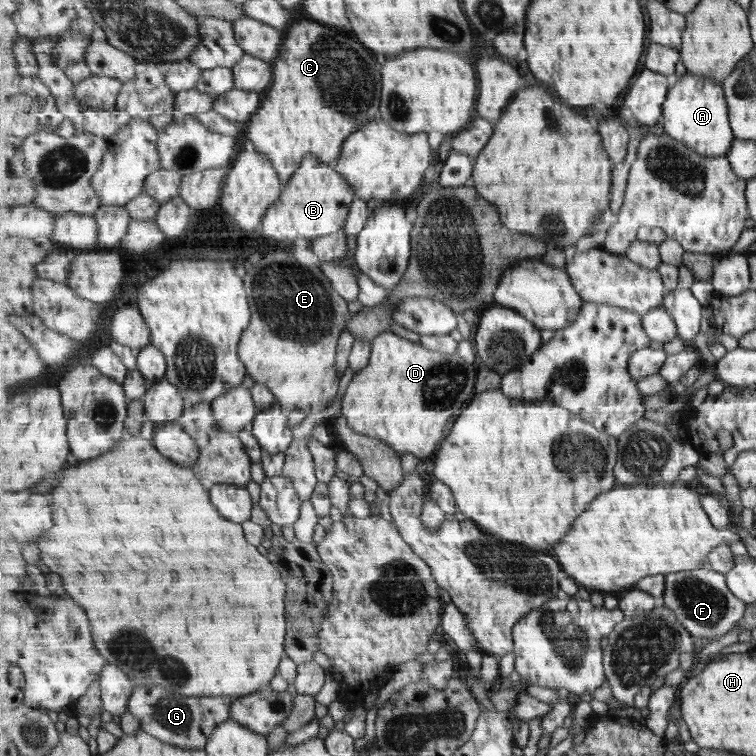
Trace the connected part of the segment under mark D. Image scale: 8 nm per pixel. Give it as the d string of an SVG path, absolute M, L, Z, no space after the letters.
M383 330L372 340L373 348L369 364L352 377L341 402L341 412L349 427L364 436L384 441L397 453L410 452L418 460L435 457L441 444L448 439L449 420L461 416L476 393L480 366L468 364L457 354L445 354L425 348L423 344L410 342L390 330Z

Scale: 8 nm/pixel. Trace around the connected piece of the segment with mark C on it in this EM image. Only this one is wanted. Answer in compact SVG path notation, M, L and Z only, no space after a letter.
M313 19L294 21L285 30L283 50L272 61L272 67L272 86L264 93L257 114L246 124L247 138L272 161L283 184L287 184L307 155L318 156L327 165L335 165L349 136L365 127L367 122L377 120L377 108L381 106L381 74L379 62L363 44Z

